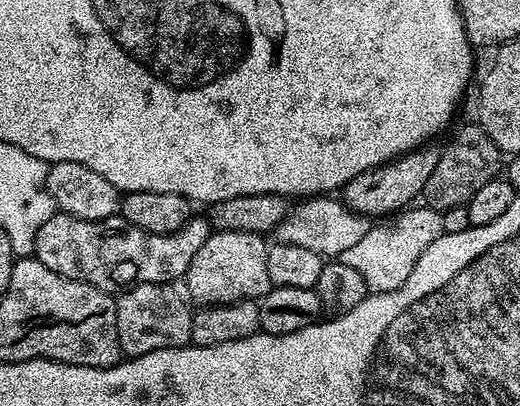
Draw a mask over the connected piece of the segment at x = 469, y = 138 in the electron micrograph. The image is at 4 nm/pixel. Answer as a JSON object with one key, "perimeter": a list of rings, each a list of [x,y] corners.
{"perimeter":[[[479,123],[464,125],[453,135],[452,142],[440,149],[438,167],[434,167],[434,171],[430,171],[430,179],[426,179],[423,204],[437,211],[467,206],[468,200],[479,189],[486,187],[486,183],[497,180],[501,169],[502,154],[490,135],[486,135]]]}

